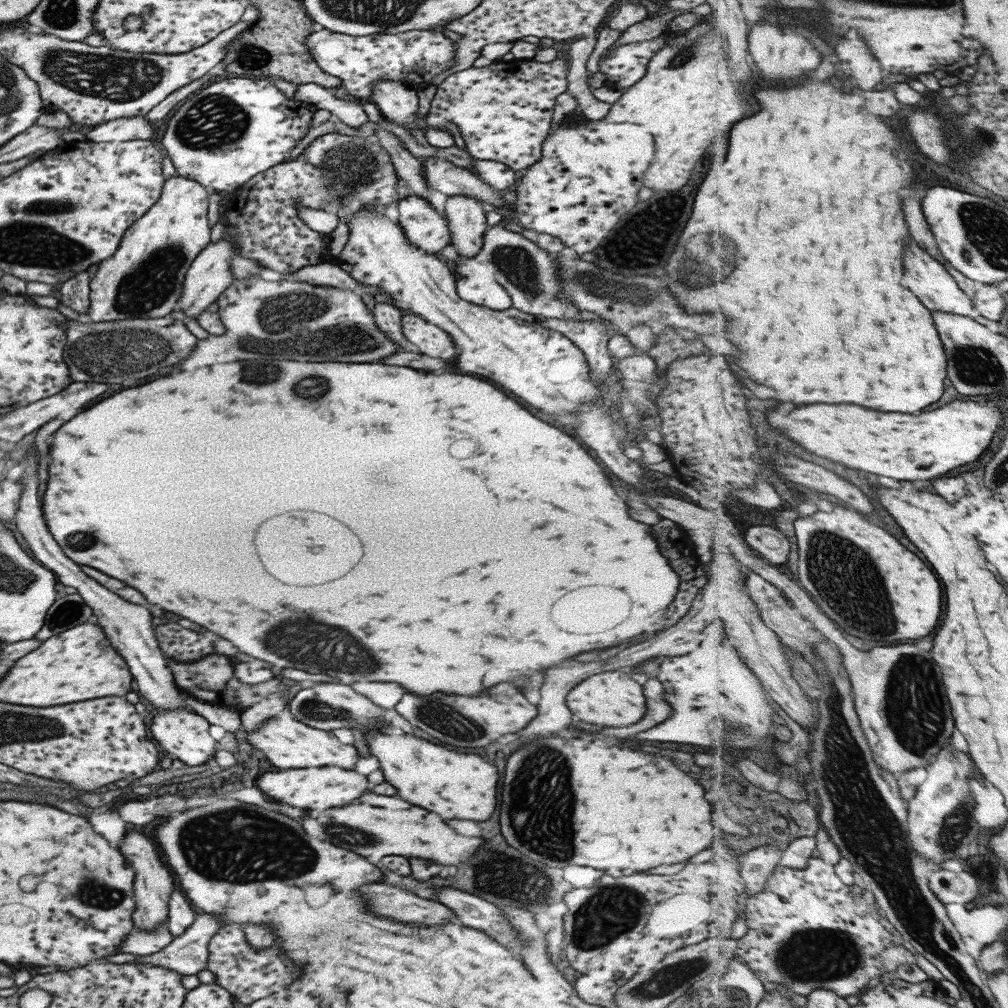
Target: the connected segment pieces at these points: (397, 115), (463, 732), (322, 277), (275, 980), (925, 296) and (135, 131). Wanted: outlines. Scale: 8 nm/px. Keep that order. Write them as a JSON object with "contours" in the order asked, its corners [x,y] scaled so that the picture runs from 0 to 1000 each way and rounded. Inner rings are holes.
{"contours":[[[[376,79],[372,81],[366,100],[372,103],[381,117],[403,128],[409,128],[415,125],[414,90],[392,79]]],[[[492,679],[490,683],[484,683],[482,688],[476,690],[452,690],[440,687],[413,690],[409,687],[403,687],[395,696],[393,704],[409,720],[415,720],[427,730],[435,732],[437,736],[454,742],[478,742],[482,738],[488,738],[496,730],[522,722],[522,718],[532,710],[532,700],[526,698],[520,692],[520,688],[506,679]]],[[[315,261],[303,264],[294,270],[290,270],[286,276],[292,276],[294,280],[305,280],[312,284],[328,284],[331,286],[345,287],[355,291],[357,294],[361,290],[368,291],[369,285],[357,283],[353,277],[347,275],[345,271],[337,267],[336,263],[329,261]]],[[[226,916],[208,930],[206,938],[207,949],[204,961],[212,965],[214,976],[231,986],[240,996],[264,990],[272,984],[283,983],[284,980],[300,968],[300,960],[296,960],[278,938],[265,941],[253,941],[245,933],[241,921],[237,917]]],[[[907,238],[907,242],[903,242],[903,254],[899,254],[899,266],[903,266],[903,274],[899,274],[899,280],[903,282],[903,286],[907,286],[907,290],[923,308],[945,310],[954,313],[967,313],[967,300],[964,299],[964,295],[962,296],[954,288],[954,284],[940,270],[937,261],[919,250],[919,247],[909,238]]],[[[144,114],[126,115],[85,128],[84,133],[85,139],[91,141],[149,139],[153,133],[153,125]]]]}

